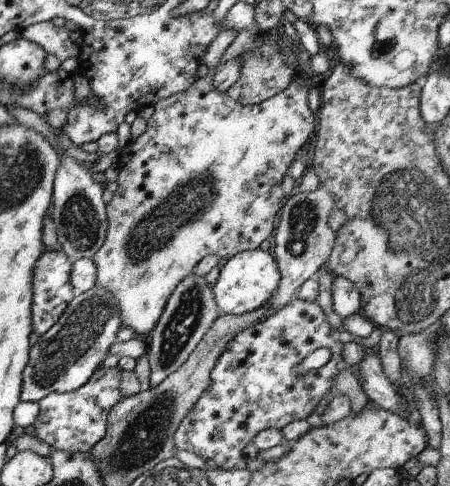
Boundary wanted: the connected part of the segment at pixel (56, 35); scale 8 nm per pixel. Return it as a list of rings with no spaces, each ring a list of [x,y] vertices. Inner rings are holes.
[[[51,21],[38,23],[20,32],[24,39],[30,39],[45,47],[49,54],[54,54],[60,62],[66,58],[79,56],[80,45],[70,39],[68,30],[63,27],[56,27]]]

